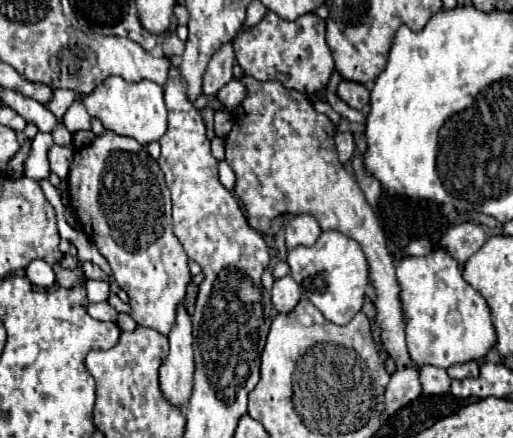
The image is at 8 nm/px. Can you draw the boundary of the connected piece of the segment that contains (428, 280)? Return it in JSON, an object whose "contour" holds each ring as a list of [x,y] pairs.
{"contour":[[[435,248],[429,256],[415,258],[407,256],[397,266],[397,282],[399,282],[399,302],[403,308],[405,318],[405,340],[411,360],[417,366],[433,364],[439,368],[449,368],[453,364],[469,362],[469,360],[481,360],[495,344],[495,330],[491,324],[489,308],[483,296],[473,290],[461,276],[459,264],[441,248]]]}

